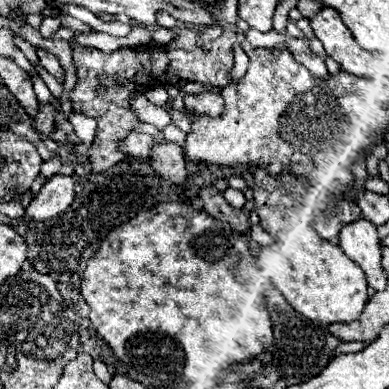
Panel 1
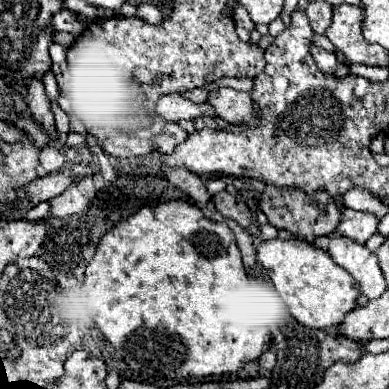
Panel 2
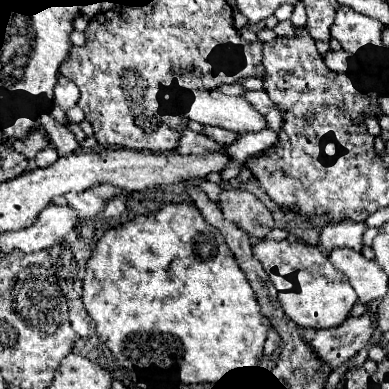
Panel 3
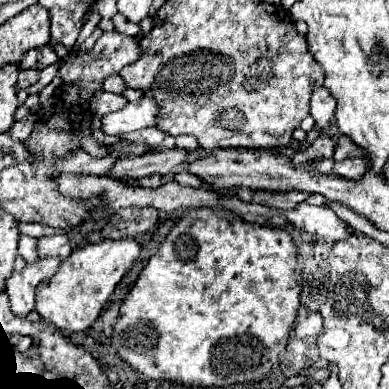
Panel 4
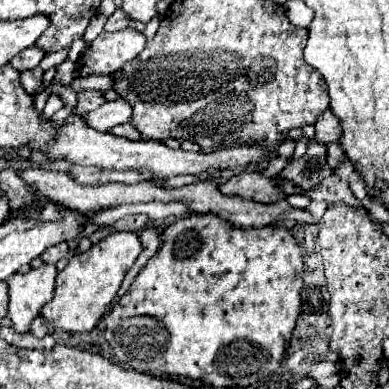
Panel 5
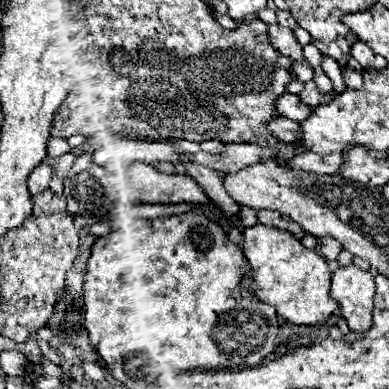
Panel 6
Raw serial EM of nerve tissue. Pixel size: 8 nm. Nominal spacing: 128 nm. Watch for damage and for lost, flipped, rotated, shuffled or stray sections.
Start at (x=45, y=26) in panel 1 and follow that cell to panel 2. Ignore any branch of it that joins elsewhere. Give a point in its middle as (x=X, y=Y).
(x=66, y=20)

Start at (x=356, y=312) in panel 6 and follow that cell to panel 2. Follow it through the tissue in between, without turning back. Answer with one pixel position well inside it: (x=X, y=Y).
(x=362, y=266)

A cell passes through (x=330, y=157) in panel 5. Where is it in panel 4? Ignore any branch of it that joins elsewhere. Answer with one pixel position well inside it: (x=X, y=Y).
(x=343, y=149)

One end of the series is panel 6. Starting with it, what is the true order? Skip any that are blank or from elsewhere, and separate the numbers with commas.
6, 5, 4, 3, 2, 1

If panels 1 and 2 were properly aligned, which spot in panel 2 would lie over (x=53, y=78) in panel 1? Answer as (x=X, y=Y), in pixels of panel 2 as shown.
(x=56, y=73)

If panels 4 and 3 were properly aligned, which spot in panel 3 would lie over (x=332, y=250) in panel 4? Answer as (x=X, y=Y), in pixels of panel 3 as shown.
(x=56, y=250)

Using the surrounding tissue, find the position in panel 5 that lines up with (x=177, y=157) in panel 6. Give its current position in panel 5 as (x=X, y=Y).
(x=209, y=163)

